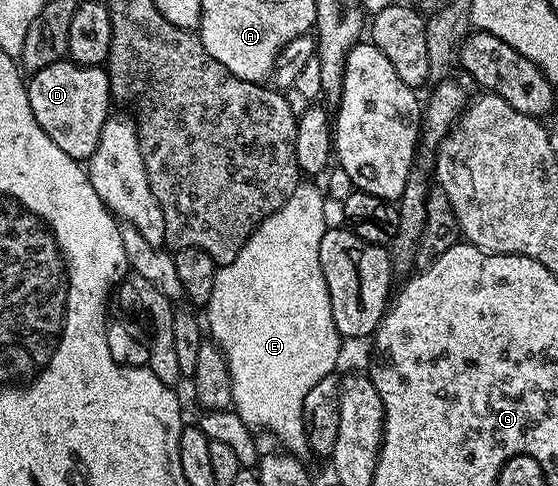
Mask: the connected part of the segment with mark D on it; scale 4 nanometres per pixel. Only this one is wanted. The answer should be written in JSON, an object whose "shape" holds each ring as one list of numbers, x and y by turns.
{"shape":[[70,58,58,59,53,65,45,65,45,69,34,72,26,80,26,85,33,117,37,117,37,125,45,129,53,145,69,153,69,157,90,160,99,144,101,129,112,110,111,80,106,70,102,66,83,67,71,62]]}

